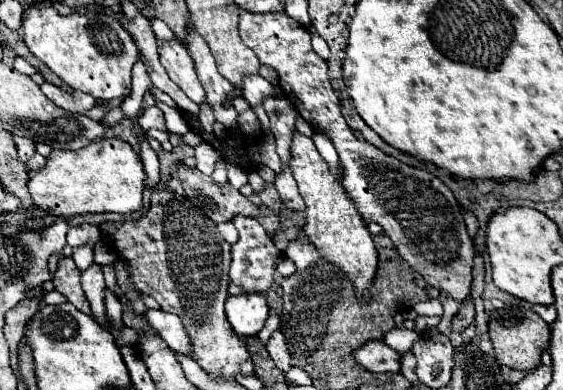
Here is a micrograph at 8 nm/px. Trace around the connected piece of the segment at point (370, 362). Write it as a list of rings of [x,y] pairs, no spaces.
[[[366,341],[362,347],[352,349],[352,357],[368,371],[400,371],[400,357],[396,357],[396,353],[392,353],[382,341]]]

